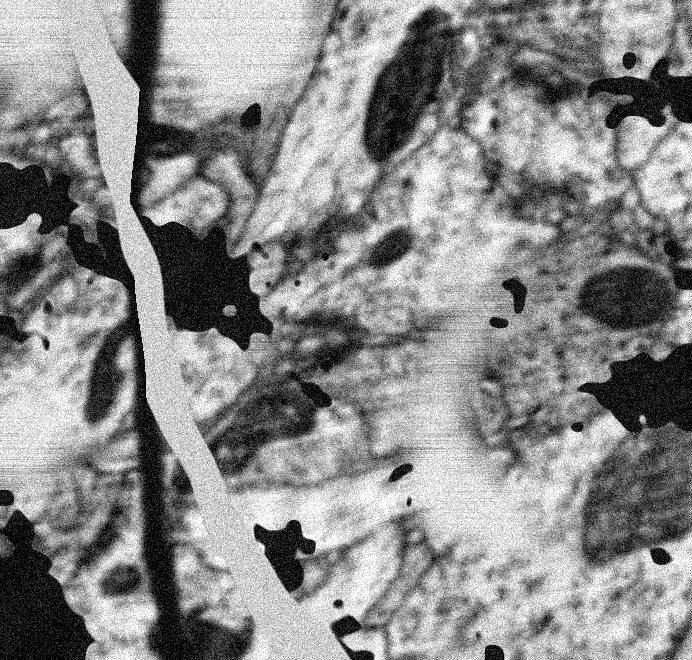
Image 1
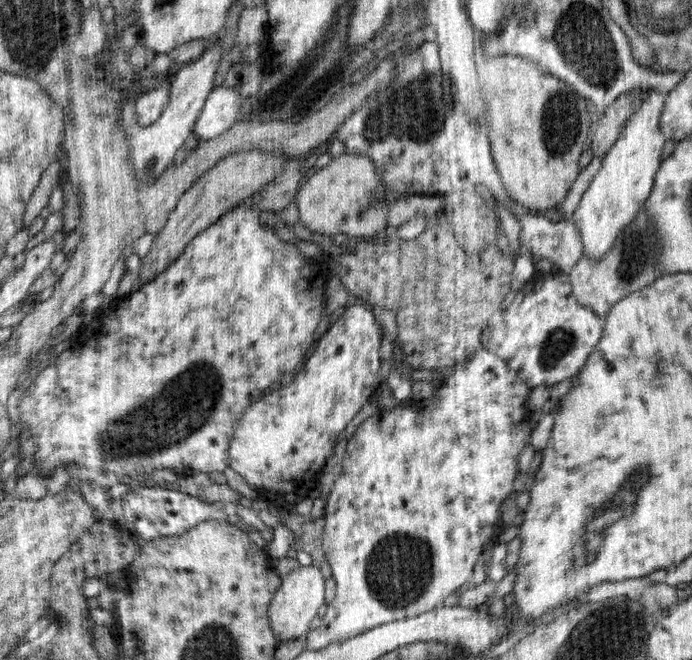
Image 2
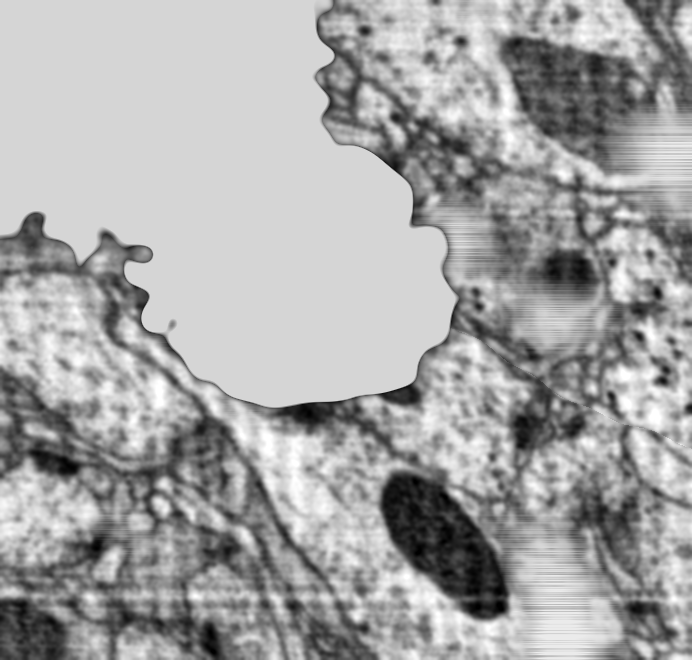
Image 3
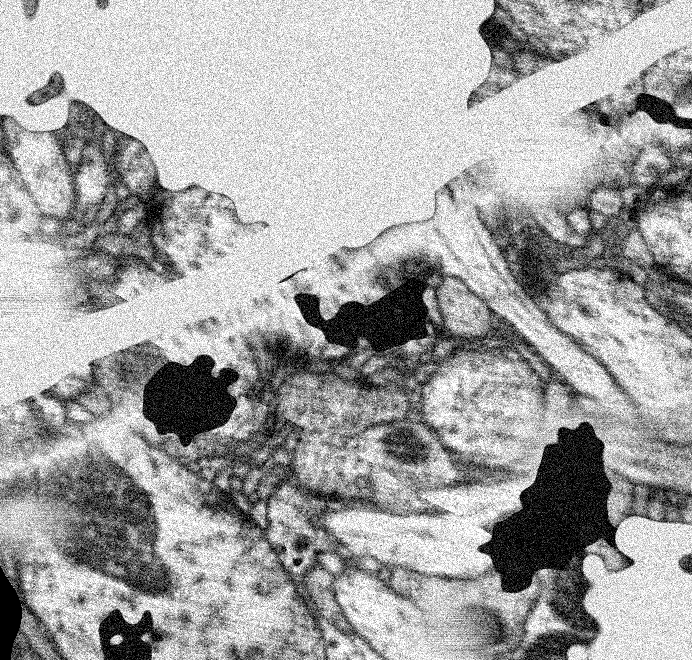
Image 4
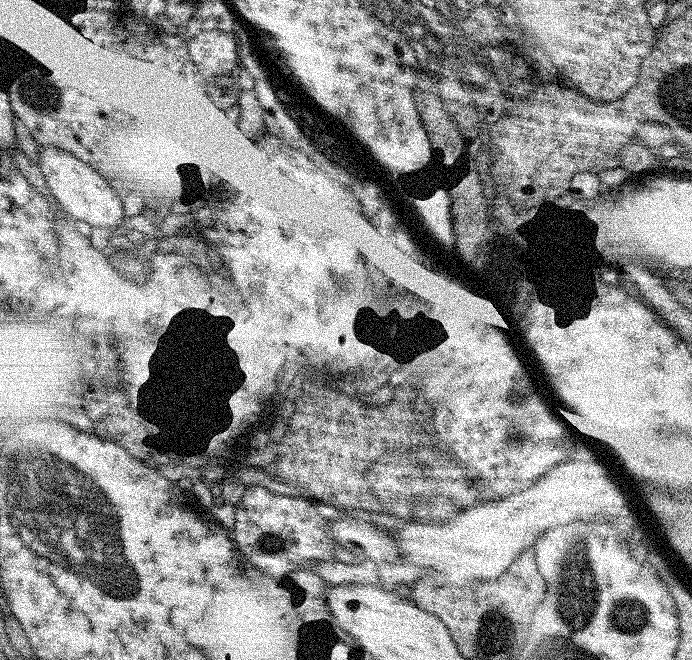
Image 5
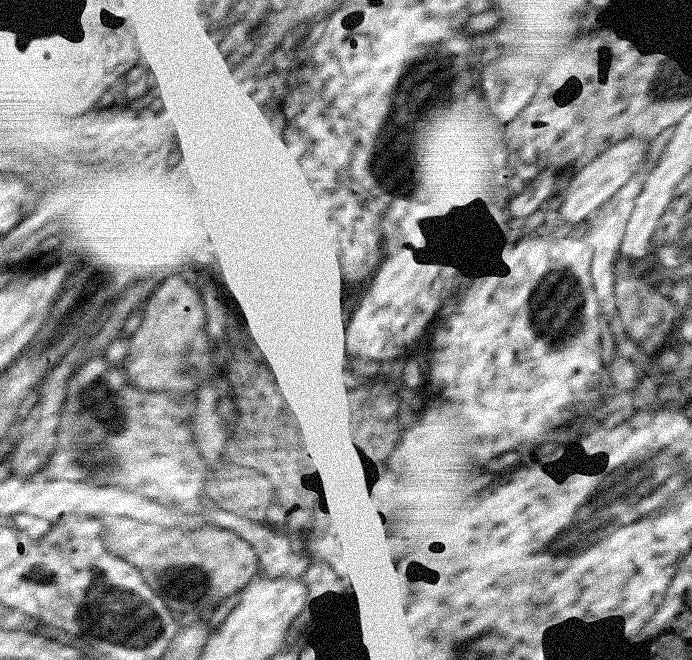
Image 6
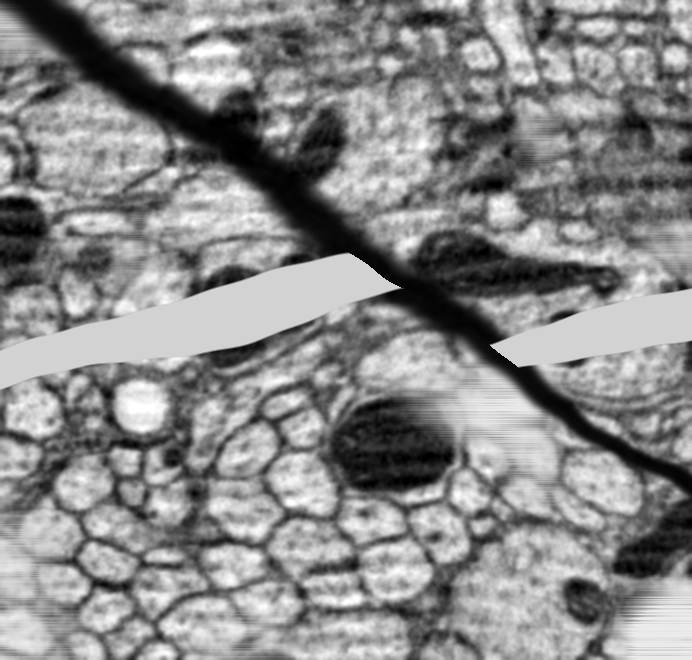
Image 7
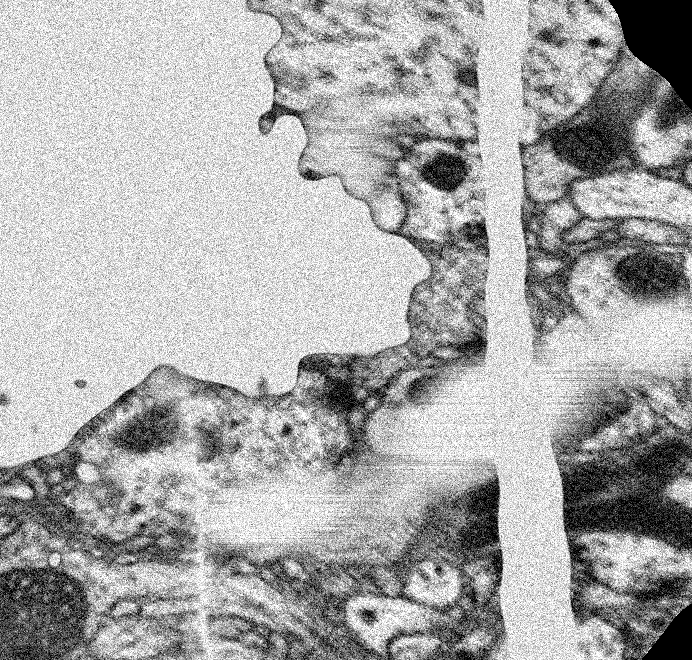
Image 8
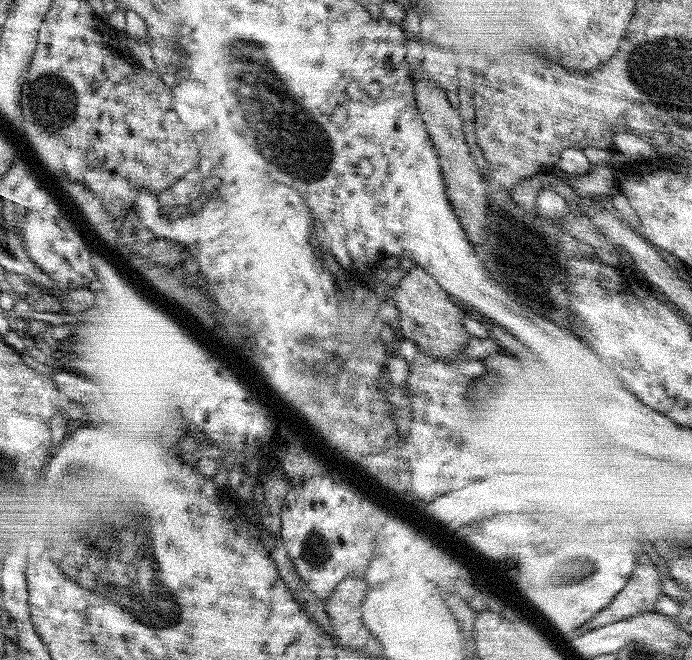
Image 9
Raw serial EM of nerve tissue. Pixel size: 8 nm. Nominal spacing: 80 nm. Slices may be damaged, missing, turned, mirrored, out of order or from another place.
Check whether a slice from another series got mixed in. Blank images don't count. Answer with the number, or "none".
7

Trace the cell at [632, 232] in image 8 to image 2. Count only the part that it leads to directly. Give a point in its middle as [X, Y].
[610, 126]

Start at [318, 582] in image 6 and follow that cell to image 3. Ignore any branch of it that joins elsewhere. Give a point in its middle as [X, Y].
[340, 75]

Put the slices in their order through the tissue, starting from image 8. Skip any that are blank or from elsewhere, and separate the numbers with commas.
8, 2, 6, 9, 5, 4, 3, 1

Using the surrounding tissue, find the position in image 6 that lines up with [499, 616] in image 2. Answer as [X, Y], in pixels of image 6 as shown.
[663, 397]

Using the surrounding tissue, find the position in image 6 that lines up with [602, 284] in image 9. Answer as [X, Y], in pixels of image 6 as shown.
[58, 259]

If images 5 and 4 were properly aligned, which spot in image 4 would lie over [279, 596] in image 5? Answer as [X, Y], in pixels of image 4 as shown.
[309, 596]

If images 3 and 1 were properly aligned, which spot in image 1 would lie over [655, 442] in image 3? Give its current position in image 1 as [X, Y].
[640, 159]

